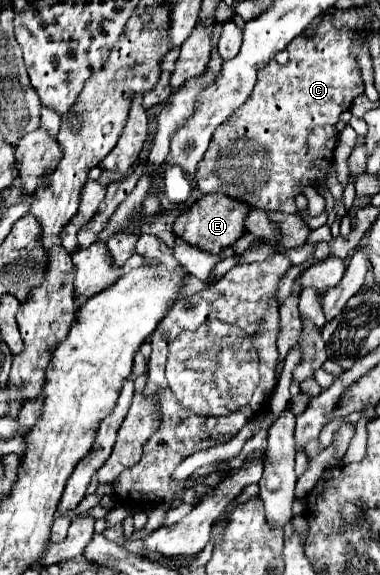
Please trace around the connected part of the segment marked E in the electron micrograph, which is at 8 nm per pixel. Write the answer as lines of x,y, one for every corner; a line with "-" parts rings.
218,191
212,195
200,197
186,213
182,213
174,221
174,233
182,241
188,241
190,245
196,245
196,247
210,251
210,253
218,253
220,249
234,245
242,235
248,233
246,225
244,225
248,213
250,213
250,207
246,203

